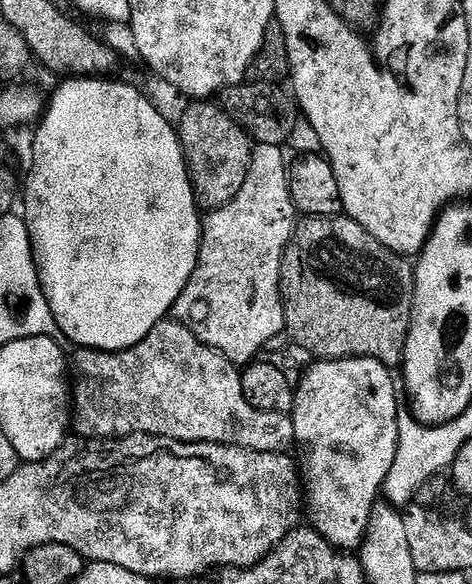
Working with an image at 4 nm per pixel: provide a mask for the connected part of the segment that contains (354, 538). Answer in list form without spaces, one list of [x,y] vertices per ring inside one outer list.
[[[339,358],[337,360],[318,360],[301,375],[302,383],[297,383],[294,391],[294,442],[302,445],[302,462],[300,458],[300,474],[304,479],[304,502],[310,505],[309,525],[317,530],[326,542],[339,552],[354,552],[366,541],[366,529],[380,495],[383,493],[386,477],[396,460],[398,447],[398,416],[400,407],[394,402],[386,402],[386,374],[388,367],[371,358]]]

